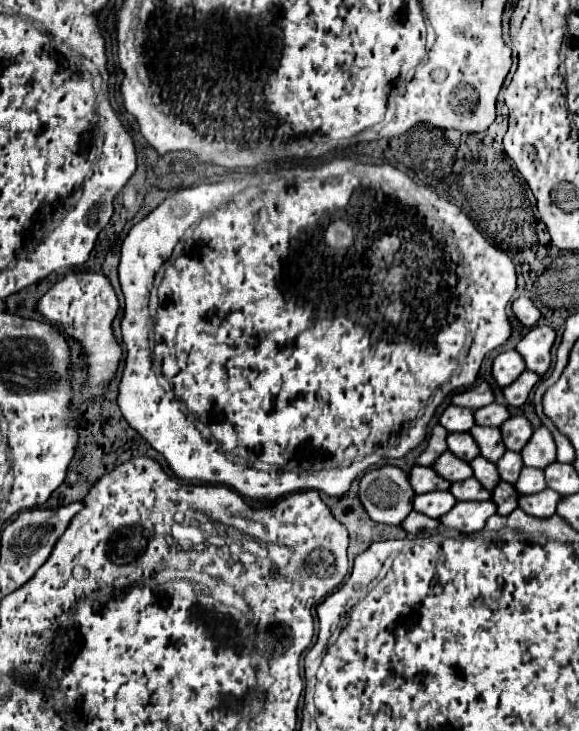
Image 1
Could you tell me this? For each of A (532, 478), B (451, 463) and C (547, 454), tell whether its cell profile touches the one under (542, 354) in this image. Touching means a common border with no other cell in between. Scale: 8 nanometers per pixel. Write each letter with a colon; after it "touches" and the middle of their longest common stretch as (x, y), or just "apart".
A: apart
B: apart
C: apart

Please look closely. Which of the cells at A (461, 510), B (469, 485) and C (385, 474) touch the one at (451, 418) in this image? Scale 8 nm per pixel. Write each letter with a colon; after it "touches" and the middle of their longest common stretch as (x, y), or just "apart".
A: apart
B: apart
C: apart

